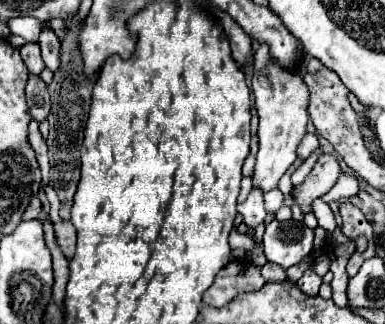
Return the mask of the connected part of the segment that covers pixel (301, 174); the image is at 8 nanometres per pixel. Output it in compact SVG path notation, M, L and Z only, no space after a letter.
M318 147L317 150L315 150L311 156L291 175L291 182L293 186L300 185L306 176L310 173L312 170L315 162L318 159L318 156L321 155L322 149L321 147Z

